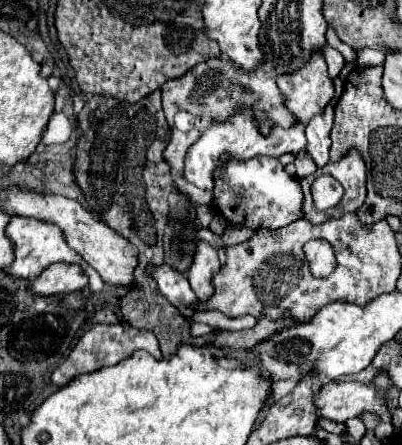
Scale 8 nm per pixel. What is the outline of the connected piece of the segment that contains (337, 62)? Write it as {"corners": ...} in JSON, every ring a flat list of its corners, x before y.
{"corners":[[326,46,326,50,324,50,324,58,326,58,326,64,328,64,328,74,330,74,330,78,334,80,338,74,340,74,340,70,344,68,344,58,342,58,342,54,338,52,338,50,334,50,334,48,330,48,330,46]]}

